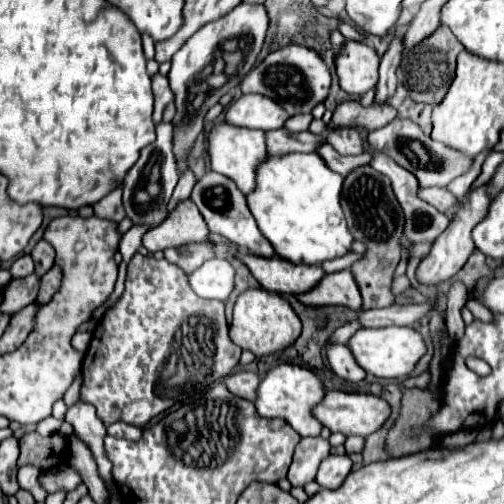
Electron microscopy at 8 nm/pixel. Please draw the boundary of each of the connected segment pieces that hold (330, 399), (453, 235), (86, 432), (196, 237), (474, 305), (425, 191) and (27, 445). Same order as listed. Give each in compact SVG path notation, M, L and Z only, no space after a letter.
M330 390L330 392L326 392L324 400L314 408L314 416L326 428L330 428L330 432L342 432L344 436L356 434L356 436L366 438L384 426L384 422L390 416L390 404L384 398L372 396L372 394L354 394L354 392Z
M486 186L476 188L470 192L468 202L458 210L456 218L450 222L450 226L438 236L438 240L434 242L428 258L424 258L416 270L416 280L424 286L438 286L440 282L452 280L456 278L456 274L462 270L462 266L466 264L466 260L470 258L470 254L476 250L474 248L474 240L472 240L472 228L482 220L482 216L486 216L488 212L488 196L486 196Z
M80 400L68 408L66 422L74 426L76 436L90 448L96 464L98 464L98 474L104 480L104 484L110 484L112 492L118 492L118 488L112 482L112 462L106 456L104 450L104 436L106 436L106 426L102 420L98 420L94 406L90 404L80 404Z
M182 200L164 224L142 236L142 246L150 254L164 252L166 248L180 248L190 242L210 242L210 230L190 200Z
M469 300L465 306L471 311L475 319L482 322L491 322L493 320L491 312L487 308L484 308L478 301Z
M420 188L420 190L418 190L418 196L420 196L424 202L432 204L434 208L438 208L440 212L444 212L446 208L450 208L450 206L456 202L454 194L450 194L446 188Z
M28 432L20 440L20 458L18 466L34 464L42 470L52 470L58 464L66 462L68 446L62 434L54 434L50 438L42 438L38 432Z

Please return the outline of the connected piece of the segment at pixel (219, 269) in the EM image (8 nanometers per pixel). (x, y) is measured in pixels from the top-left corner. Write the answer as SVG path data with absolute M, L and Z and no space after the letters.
M212 258L188 276L190 286L202 298L226 300L234 290L234 268L226 258Z

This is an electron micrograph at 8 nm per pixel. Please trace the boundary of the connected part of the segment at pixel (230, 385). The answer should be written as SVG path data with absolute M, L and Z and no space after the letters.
M242 370L242 372L234 372L234 374L226 376L224 384L234 396L242 396L246 400L254 400L258 384L260 384L260 376L256 372L244 372Z

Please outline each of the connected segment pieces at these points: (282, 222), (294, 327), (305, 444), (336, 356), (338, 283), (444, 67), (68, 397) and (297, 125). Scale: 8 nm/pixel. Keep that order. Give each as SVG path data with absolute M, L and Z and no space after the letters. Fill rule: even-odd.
M290 152L284 156L268 154L256 168L256 186L246 194L248 208L260 232L278 256L294 264L322 264L350 250L352 236L338 206L338 192L344 176L332 172L318 154Z
M248 288L234 304L234 320L230 326L230 338L242 350L250 350L256 358L282 352L300 336L300 318L292 306L278 294L266 292L264 288Z
M302 438L294 450L288 480L292 486L306 486L314 480L320 462L330 454L330 444L324 438Z
M326 340L326 356L328 356L328 364L332 368L332 372L336 376L340 376L342 380L348 382L360 382L366 376L366 370L358 366L352 350L348 348L348 344L336 344Z
M340 270L340 272L332 272L326 274L314 290L302 292L296 296L302 304L314 304L314 306L322 306L322 304L340 304L340 306L348 306L352 310L358 310L362 304L358 286L354 284L352 272L350 270Z
M440 26L424 42L420 42L404 52L400 68L398 68L398 80L400 80L400 84L404 84L404 88L408 90L410 98L414 102L430 104L430 106L436 106L442 102L442 98L446 96L446 92L452 84L454 70L456 70L456 56L460 50L464 50L464 46L456 40L456 36L450 32L450 28ZM422 44L424 44L424 52L422 52Z
M81 373L76 376L70 388L64 394L63 400L67 406L73 405L79 399L79 392L82 385Z
M302 114L302 116L292 116L292 118L288 118L284 126L286 126L290 132L302 132L302 130L308 130L310 122L312 122L312 114Z

